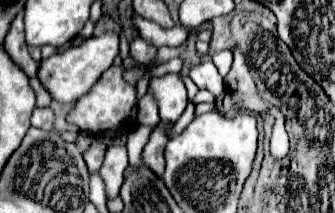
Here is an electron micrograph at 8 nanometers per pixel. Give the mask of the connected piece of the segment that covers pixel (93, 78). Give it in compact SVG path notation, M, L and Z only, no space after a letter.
M103 32L101 36L89 38L81 46L67 48L61 54L53 54L51 58L41 60L37 78L39 78L41 86L51 94L51 100L55 100L59 104L71 104L93 88L93 84L99 80L99 76L113 64L117 54L119 54L119 36L115 32Z

